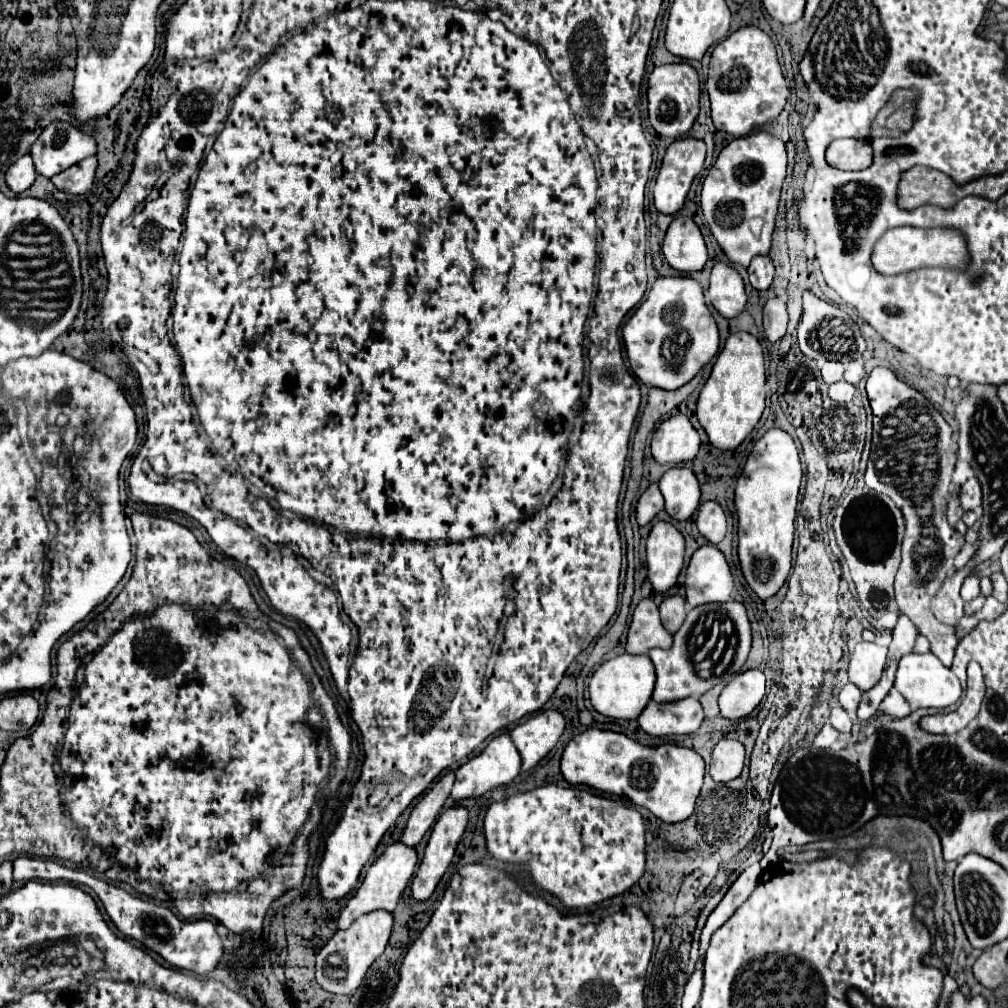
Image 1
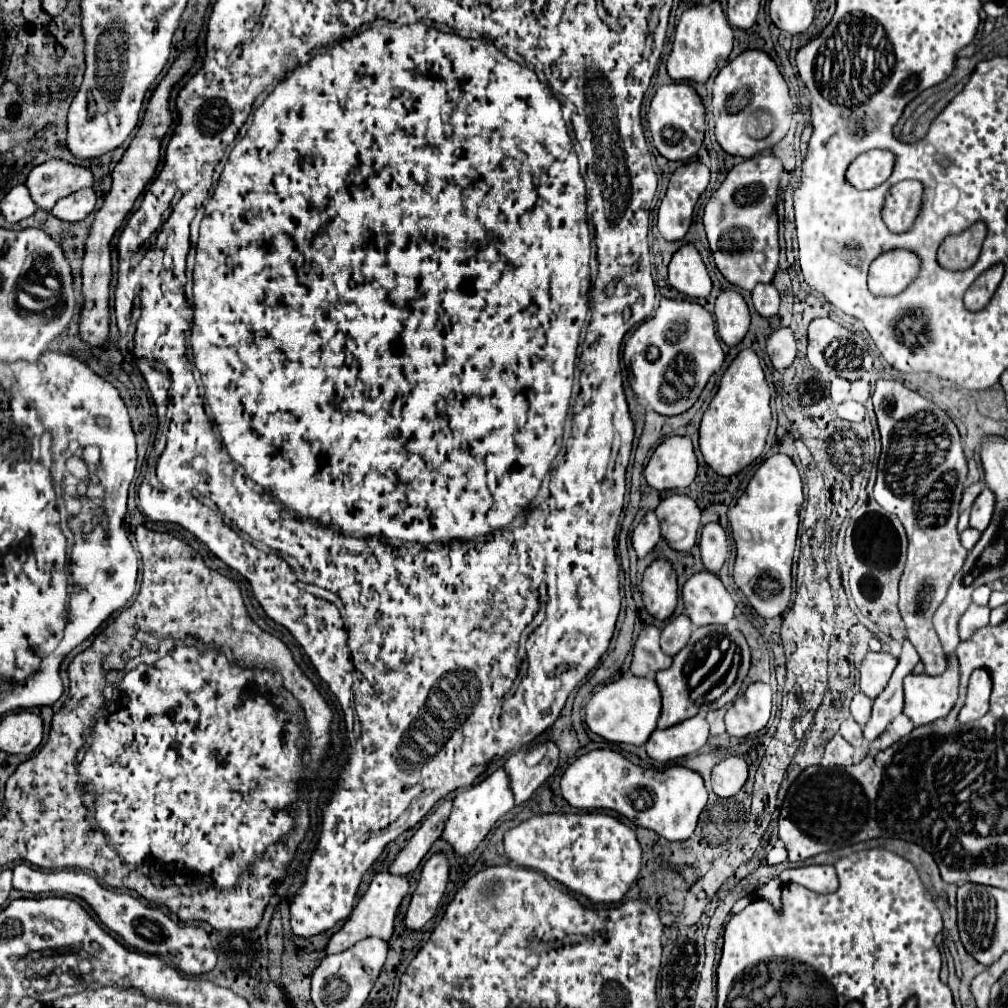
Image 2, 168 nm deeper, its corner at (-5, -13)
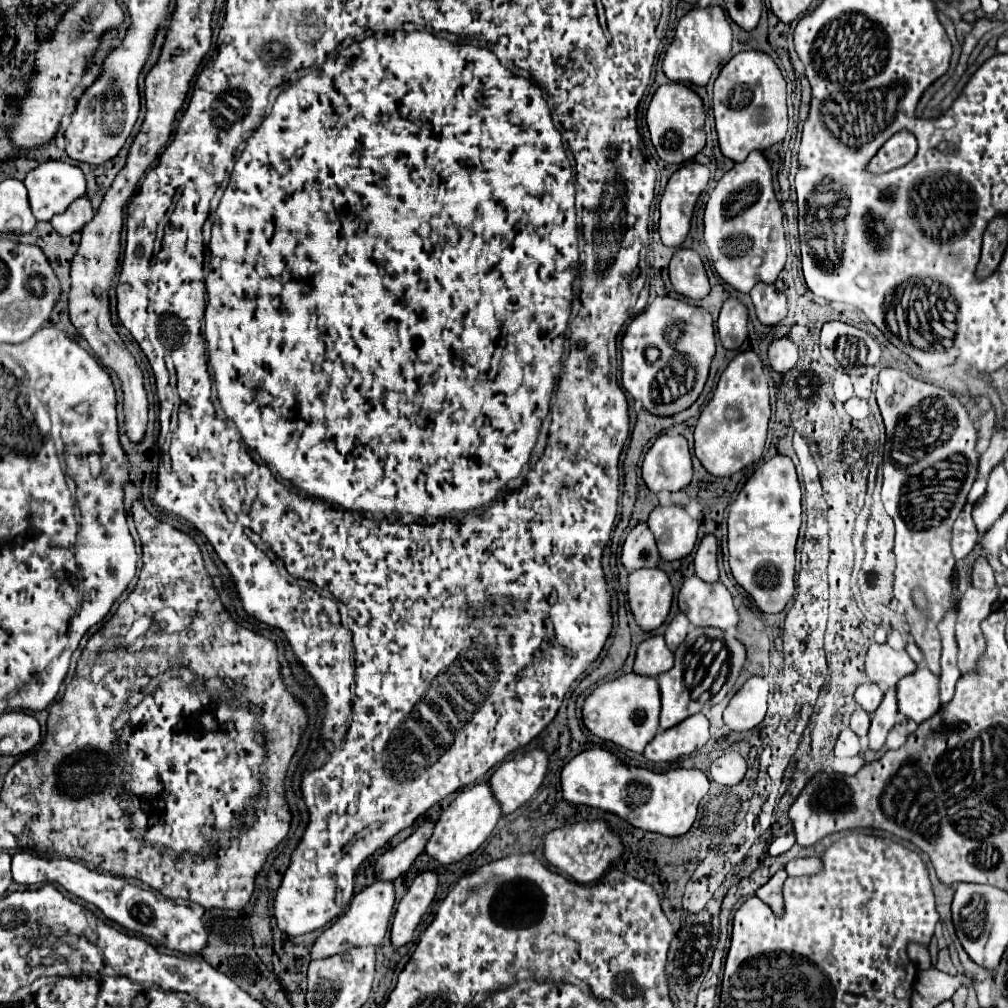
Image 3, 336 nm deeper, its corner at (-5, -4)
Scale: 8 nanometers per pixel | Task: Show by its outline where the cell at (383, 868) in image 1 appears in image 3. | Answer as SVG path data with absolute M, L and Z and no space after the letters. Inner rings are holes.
M375 881L373 885L369 885L367 889L363 889L359 895L355 895L351 899L349 909L345 911L343 917L337 919L337 923L329 925L315 941L315 945L311 947L311 959L325 959L337 953L343 953L351 947L367 947L367 945L381 945L385 933L387 933L387 925L391 919L391 911L393 911L393 903L395 903L395 889L393 883L387 881Z

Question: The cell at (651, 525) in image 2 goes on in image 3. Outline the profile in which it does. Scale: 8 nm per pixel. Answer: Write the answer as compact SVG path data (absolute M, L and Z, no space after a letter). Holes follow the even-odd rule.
M639 523L633 531L629 531L621 549L621 563L627 571L657 567L659 553L657 553L655 537L649 531L647 523Z

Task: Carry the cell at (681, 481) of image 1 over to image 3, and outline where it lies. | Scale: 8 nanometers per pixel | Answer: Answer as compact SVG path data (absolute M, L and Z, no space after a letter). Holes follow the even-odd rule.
M659 505L647 519L647 527L655 535L659 555L665 561L687 557L697 543L699 523L679 505Z

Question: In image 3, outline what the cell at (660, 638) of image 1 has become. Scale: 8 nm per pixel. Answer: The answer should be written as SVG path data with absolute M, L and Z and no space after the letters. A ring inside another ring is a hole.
M651 637L637 649L633 671L647 677L657 677L669 671L673 665L673 653L667 649L663 637Z

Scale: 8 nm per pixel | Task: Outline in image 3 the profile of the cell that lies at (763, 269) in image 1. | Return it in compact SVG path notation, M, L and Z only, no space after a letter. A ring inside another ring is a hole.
M757 283L751 289L751 299L757 311L757 319L767 325L767 327L775 327L779 325L785 315L787 315L787 297L775 287L775 285L767 285L767 283Z

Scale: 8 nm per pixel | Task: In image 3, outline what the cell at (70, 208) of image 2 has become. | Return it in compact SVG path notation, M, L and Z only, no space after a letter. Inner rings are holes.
M81 197L77 201L73 201L63 215L55 215L51 225L53 225L55 233L59 233L61 237L71 237L73 233L79 233L93 219L93 215L95 213L93 213L89 199Z

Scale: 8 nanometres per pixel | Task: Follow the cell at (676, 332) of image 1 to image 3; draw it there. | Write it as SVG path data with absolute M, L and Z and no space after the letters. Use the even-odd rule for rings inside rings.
M657 297L625 329L625 335L621 339L621 357L623 357L621 383L635 401L643 403L645 411L657 417L669 417L691 407L695 399L701 395L709 375L709 363L713 355L715 355L715 327L713 327L711 315L705 309L687 305L683 301L677 301L671 297ZM647 347L657 347L661 351L659 361L647 363L645 359ZM677 359L679 359L679 389L685 389L685 393L679 391L677 399L665 401L661 397L659 373L663 373L663 369L667 365L673 365L673 361Z

